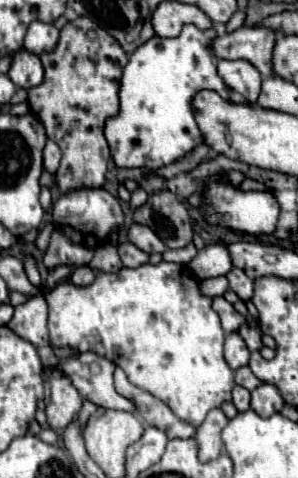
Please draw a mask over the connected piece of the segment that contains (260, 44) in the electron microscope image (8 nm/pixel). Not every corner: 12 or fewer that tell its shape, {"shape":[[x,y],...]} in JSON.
{"shape":[[240,27],[212,39],[218,59],[272,77],[274,31]]}

